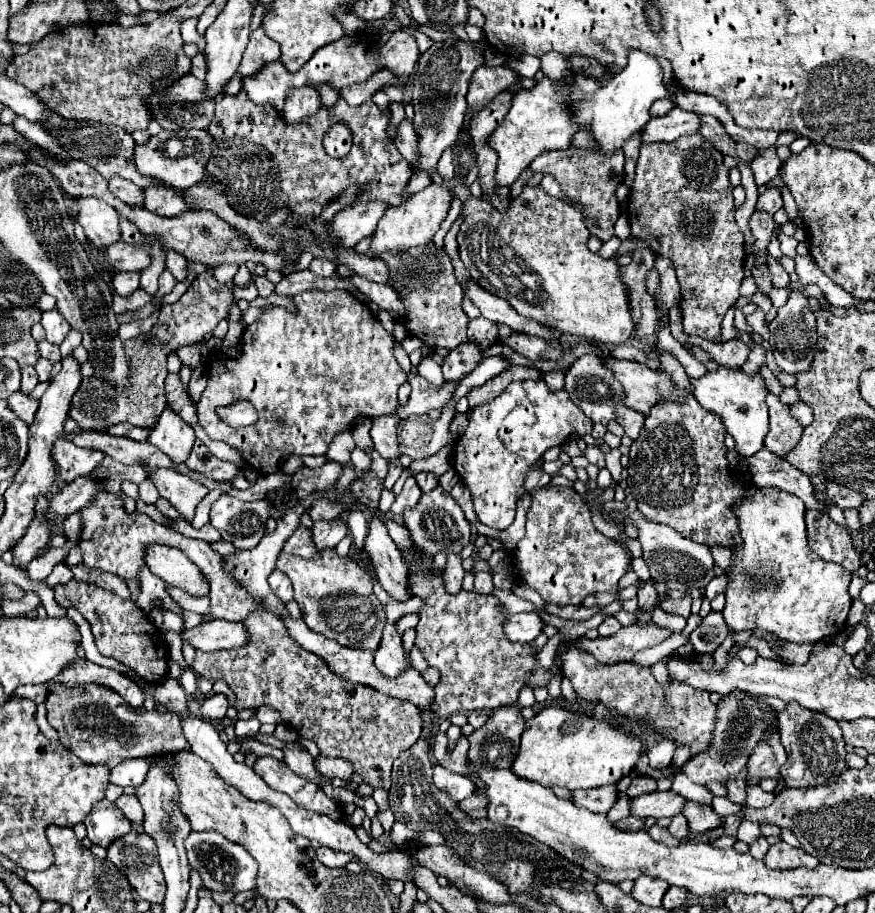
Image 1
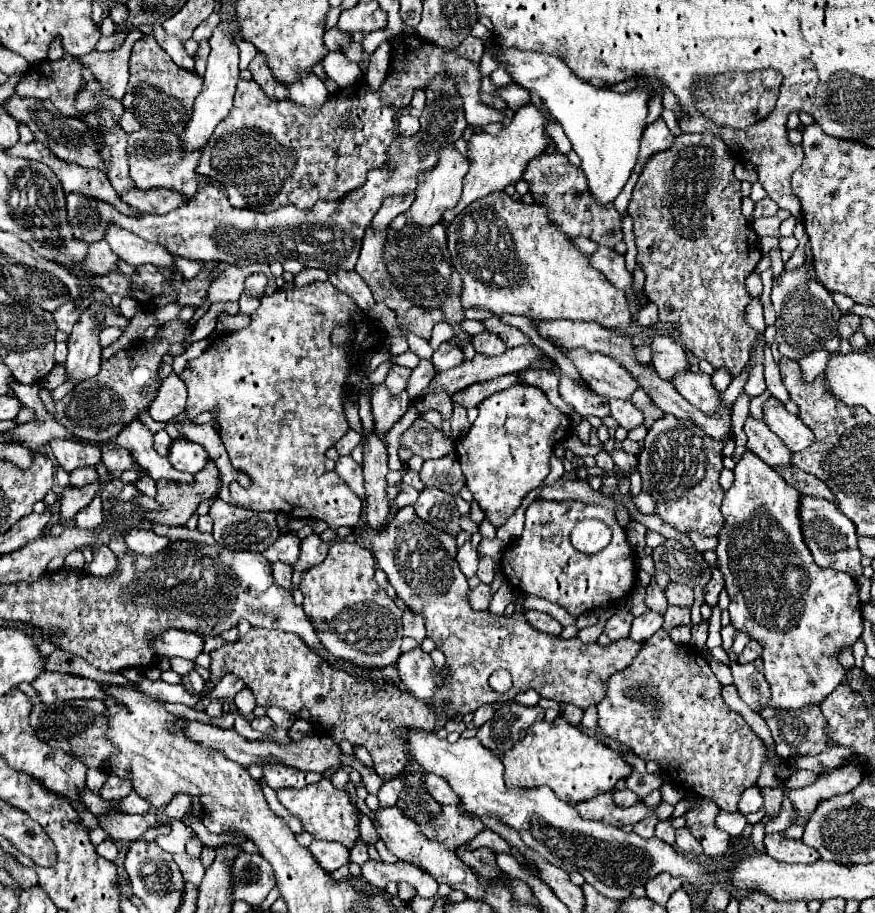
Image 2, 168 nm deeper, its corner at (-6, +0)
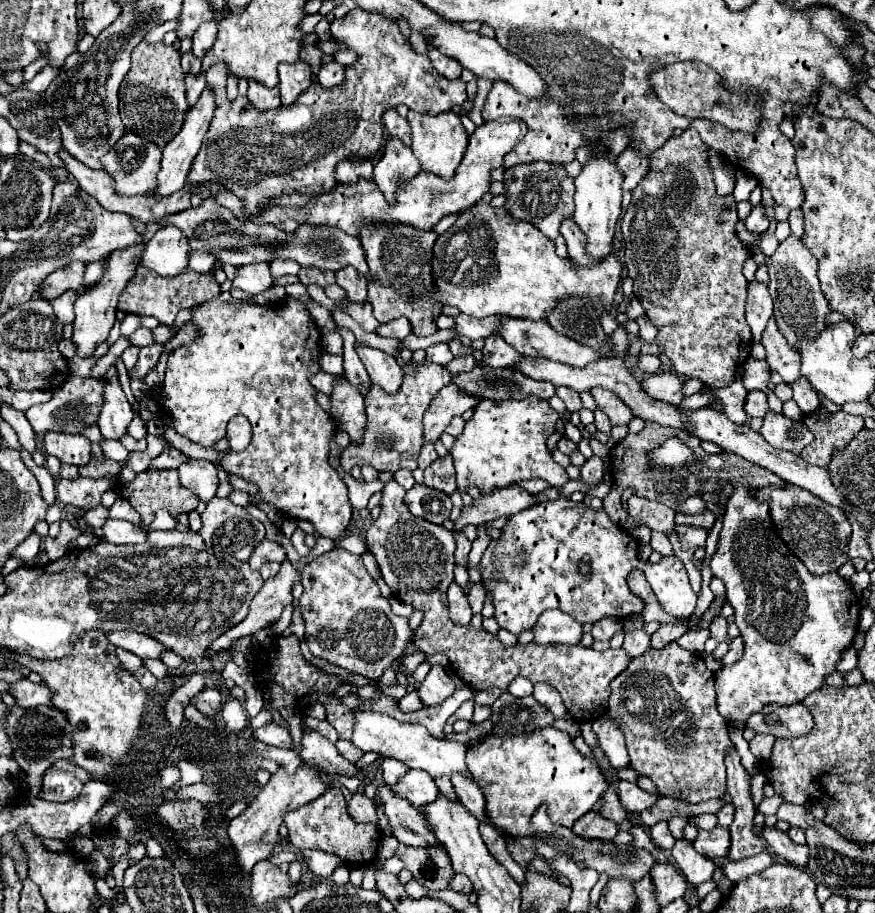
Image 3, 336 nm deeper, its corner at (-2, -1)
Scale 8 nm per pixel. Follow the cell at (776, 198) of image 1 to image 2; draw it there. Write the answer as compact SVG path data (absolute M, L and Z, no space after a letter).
M762 198L760 202L756 202L754 218L762 218L762 216L776 216L776 212L778 212L776 202L770 200L770 198Z

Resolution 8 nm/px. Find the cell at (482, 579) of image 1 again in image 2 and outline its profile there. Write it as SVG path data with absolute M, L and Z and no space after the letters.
M480 582L474 590L470 590L470 604L474 606L474 610L488 610L490 600L492 600L490 584Z

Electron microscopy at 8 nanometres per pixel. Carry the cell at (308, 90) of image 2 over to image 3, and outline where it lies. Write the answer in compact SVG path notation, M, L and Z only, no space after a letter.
M296 61L292 65L280 63L278 67L280 75L280 95L282 95L282 105L292 105L300 93L304 93L312 85L312 71L310 65L304 61Z

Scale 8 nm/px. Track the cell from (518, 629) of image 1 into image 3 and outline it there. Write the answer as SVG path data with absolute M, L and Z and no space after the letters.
M558 609L544 611L536 623L534 641L540 645L576 645L580 639L582 625Z

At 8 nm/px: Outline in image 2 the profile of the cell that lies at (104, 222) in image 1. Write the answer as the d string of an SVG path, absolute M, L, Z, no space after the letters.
M110 222L104 232L104 240L110 244L112 252L118 254L130 266L154 264L154 266L172 266L172 254L164 246L148 242L130 230Z

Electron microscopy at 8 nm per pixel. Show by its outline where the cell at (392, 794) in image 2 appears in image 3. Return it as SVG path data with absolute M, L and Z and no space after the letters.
M386 757L382 761L382 769L384 769L384 781L388 787L392 787L392 783L396 783L396 779L400 779L402 775L408 773L408 767L396 759L390 759Z

